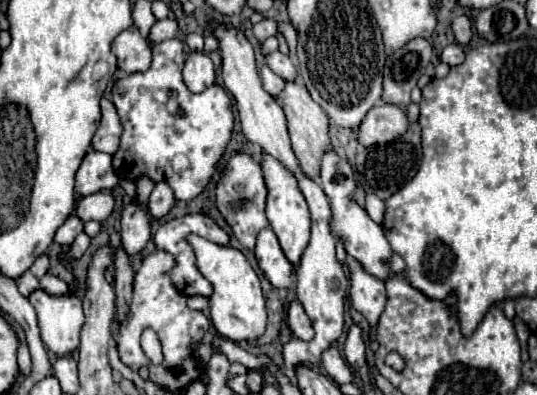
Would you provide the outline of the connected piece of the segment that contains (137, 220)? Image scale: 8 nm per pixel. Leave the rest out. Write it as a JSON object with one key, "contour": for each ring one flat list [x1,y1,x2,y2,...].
{"contour":[[132,201,122,211,120,237,122,237,122,249,130,257,138,255,150,241,150,213,136,201]]}

